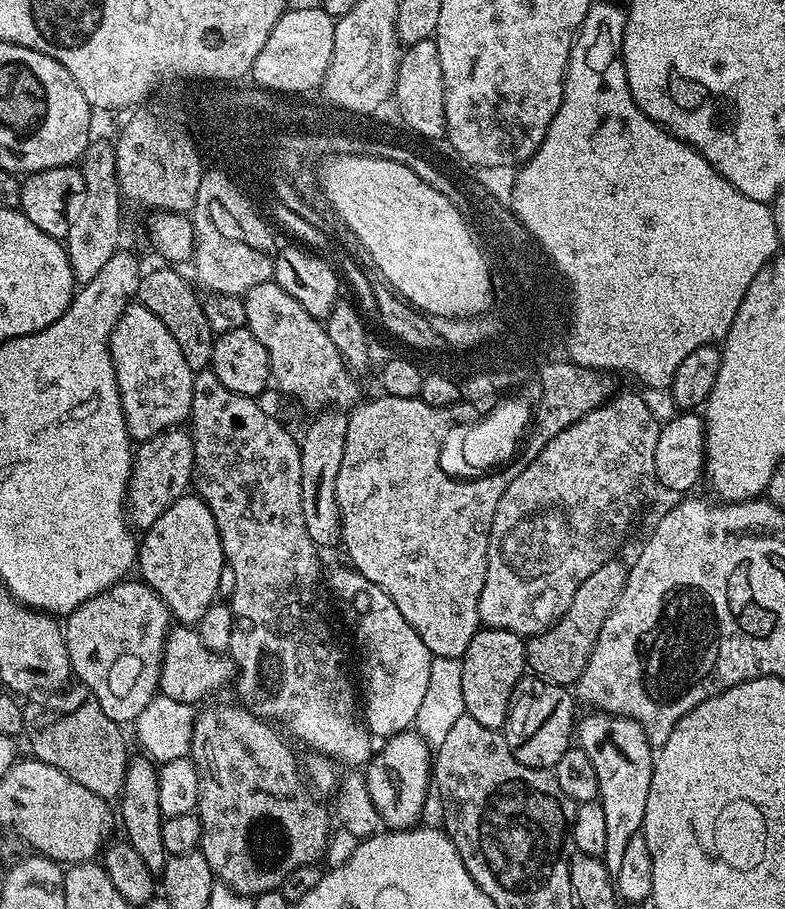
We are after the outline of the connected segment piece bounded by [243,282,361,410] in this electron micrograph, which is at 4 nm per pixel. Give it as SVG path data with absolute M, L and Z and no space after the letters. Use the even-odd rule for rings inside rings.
M275 282L254 286L243 297L243 302L246 327L262 346L266 346L272 380L286 395L293 396L302 407L311 410L323 410L329 406L348 410L361 399L357 377L348 371L334 342L330 342L327 327L306 314L306 310L282 290L282 286Z

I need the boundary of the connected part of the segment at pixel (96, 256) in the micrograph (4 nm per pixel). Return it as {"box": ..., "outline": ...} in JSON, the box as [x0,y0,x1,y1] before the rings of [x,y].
{"box":[66,142,120,286],"outline":[[[92,142],[84,151],[78,167],[86,178],[86,206],[78,214],[66,241],[72,273],[77,285],[83,286],[98,278],[98,270],[110,262],[120,244],[120,183],[116,173],[116,149],[111,143]]]}

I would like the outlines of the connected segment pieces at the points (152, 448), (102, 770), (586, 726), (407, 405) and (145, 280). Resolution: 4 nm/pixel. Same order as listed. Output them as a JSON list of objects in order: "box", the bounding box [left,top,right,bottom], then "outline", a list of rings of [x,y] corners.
[{"box":[126,426,194,530],"outline":[[[177,426],[159,432],[154,438],[143,441],[135,449],[132,461],[132,477],[128,479],[126,493],[126,516],[146,530],[157,518],[178,498],[182,498],[189,491],[193,483],[192,467],[194,466],[194,446],[192,433],[187,427]]]},{"box":[23,686,130,802],"outline":[[[69,686],[59,692],[41,695],[25,703],[23,710],[23,735],[28,736],[31,755],[35,759],[62,770],[62,774],[74,778],[78,786],[86,786],[86,790],[106,801],[112,802],[119,797],[130,759],[128,744],[124,741],[125,729],[106,718],[102,706],[98,706],[98,698],[94,698],[88,688]]]},{"box":[574,710,654,877],"outline":[[[592,710],[575,721],[574,740],[594,762],[594,774],[598,774],[598,797],[602,810],[606,810],[606,850],[602,857],[604,869],[616,877],[618,866],[626,851],[626,842],[644,827],[646,798],[650,798],[650,778],[654,763],[654,749],[649,744],[644,728],[638,722],[624,716],[612,716],[609,712]]]},{"box":[336,394,546,660],"outline":[[[383,394],[377,395],[377,397],[377,400],[366,401],[367,399],[365,399],[363,402],[357,403],[348,412],[346,446],[342,450],[342,470],[338,470],[338,490],[336,491],[338,510],[340,511],[342,548],[348,551],[348,556],[352,559],[349,560],[351,567],[355,568],[357,572],[361,572],[370,582],[374,582],[374,586],[381,588],[390,598],[390,602],[394,602],[394,606],[398,606],[398,614],[402,614],[402,618],[406,618],[406,622],[410,622],[414,634],[418,634],[418,638],[422,638],[422,642],[426,642],[433,657],[441,656],[442,658],[460,660],[466,646],[470,646],[470,638],[474,638],[474,634],[481,627],[478,598],[482,594],[482,586],[486,578],[488,539],[494,522],[494,514],[498,510],[498,502],[502,502],[502,494],[506,490],[506,486],[510,486],[510,482],[514,482],[514,478],[518,478],[518,474],[522,474],[522,470],[526,470],[526,466],[530,466],[530,462],[534,462],[534,458],[538,458],[538,454],[542,454],[546,442],[536,440],[530,446],[530,452],[526,452],[523,460],[520,460],[515,468],[508,469],[508,472],[501,473],[500,476],[489,477],[485,474],[473,479],[457,479],[444,473],[442,466],[439,465],[440,444],[443,442],[446,429],[445,409],[426,406],[426,402],[422,402],[418,398],[394,398]]]},{"box":[135,266,216,374],"outline":[[[172,266],[164,267],[168,268],[156,268],[153,272],[145,271],[141,275],[135,299],[146,310],[150,310],[150,314],[154,314],[154,318],[158,318],[158,322],[162,322],[166,330],[170,330],[174,342],[178,342],[178,350],[182,350],[182,358],[186,358],[186,366],[190,366],[193,374],[203,372],[212,363],[216,336],[204,313],[201,297],[196,297],[197,289],[190,280],[188,285],[187,278],[180,270]]]}]

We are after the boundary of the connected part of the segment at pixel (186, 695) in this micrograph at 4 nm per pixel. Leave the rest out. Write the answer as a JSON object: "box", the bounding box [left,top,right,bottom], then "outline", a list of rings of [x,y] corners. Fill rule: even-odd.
{"box":[158,626,234,705],"outline":[[[192,626],[169,627],[168,637],[164,643],[164,657],[158,685],[159,695],[172,698],[177,702],[199,705],[199,700],[216,692],[224,683],[234,676],[234,665],[227,655],[211,652],[202,642],[199,631]]]}

